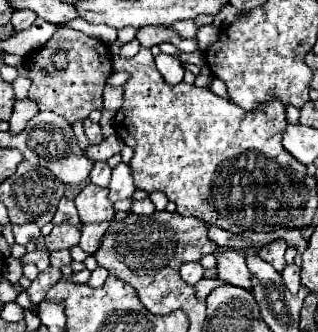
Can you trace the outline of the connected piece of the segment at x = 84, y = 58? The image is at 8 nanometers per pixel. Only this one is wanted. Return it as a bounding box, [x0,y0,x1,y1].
[27,28,111,124]

